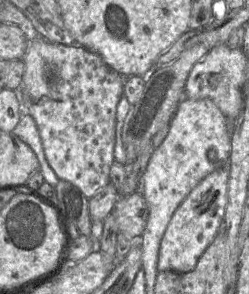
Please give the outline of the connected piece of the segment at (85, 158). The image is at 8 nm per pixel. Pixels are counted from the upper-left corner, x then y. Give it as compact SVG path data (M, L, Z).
M41 36L29 42L28 49L23 57L25 71L22 82L17 91L22 103L22 114L30 114L36 122L39 135L42 141L46 160L59 179L66 180L76 187L88 198L92 198L98 190L111 182L110 168L115 161L114 148L116 142L116 110L122 96L124 96L124 82L127 78L122 77L110 69L95 52L83 46L68 46L60 43L53 43Z

